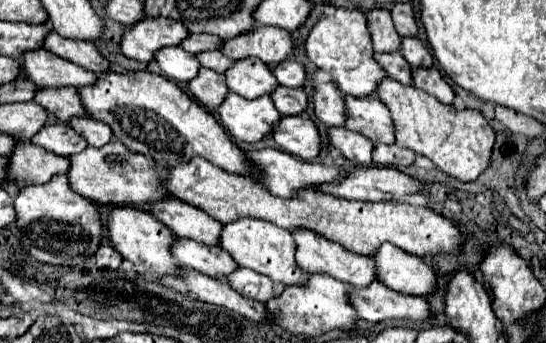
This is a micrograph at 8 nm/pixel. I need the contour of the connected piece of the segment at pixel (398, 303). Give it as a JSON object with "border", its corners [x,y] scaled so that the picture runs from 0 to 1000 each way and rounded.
{"border":[[[696,819],[667,843],[641,843],[645,895],[674,948],[689,948],[707,930],[747,930],[747,936],[784,936],[795,924],[784,872],[733,860],[711,843]]]}

